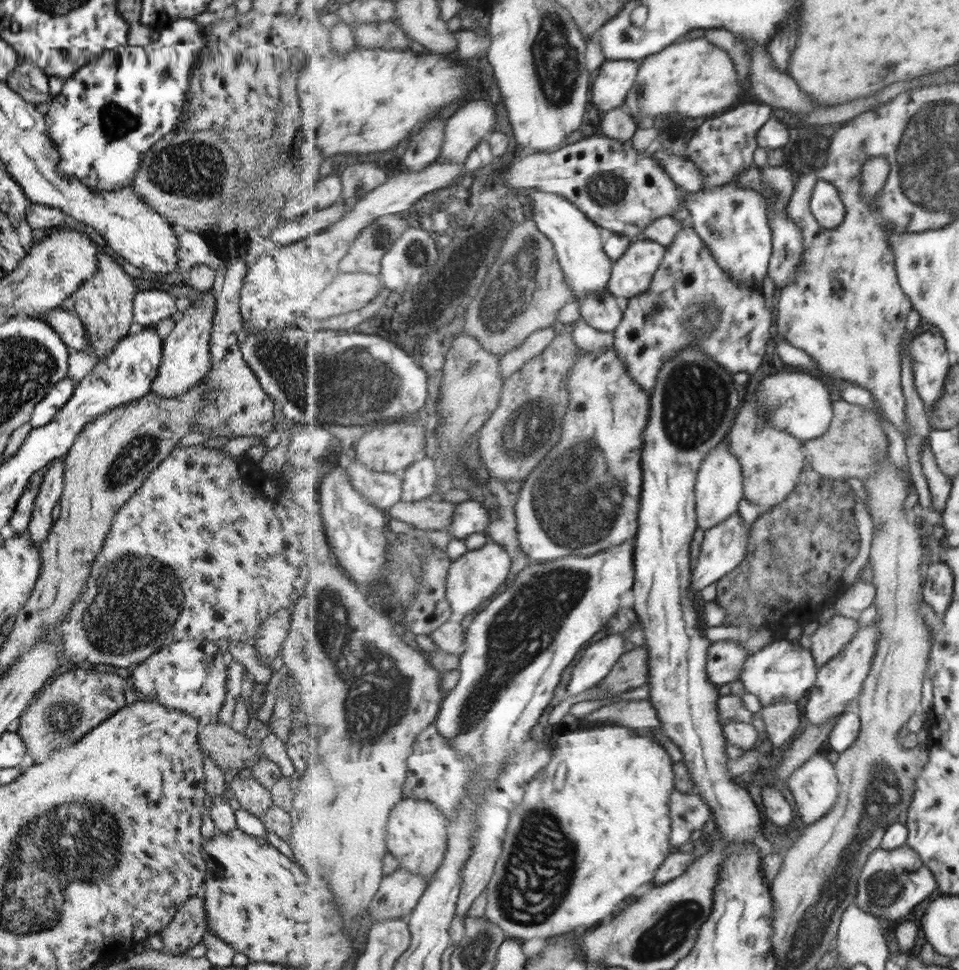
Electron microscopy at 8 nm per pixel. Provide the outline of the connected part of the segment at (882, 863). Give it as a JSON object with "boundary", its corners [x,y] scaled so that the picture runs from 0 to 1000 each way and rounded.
{"boundary":[[[946,870],[931,876],[917,873],[899,895],[894,934],[912,945],[936,949],[950,942],[977,916],[977,905],[953,874]]]}

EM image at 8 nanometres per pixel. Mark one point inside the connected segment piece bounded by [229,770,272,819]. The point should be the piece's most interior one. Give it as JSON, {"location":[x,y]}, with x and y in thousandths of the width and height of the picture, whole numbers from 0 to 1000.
{"location":[266,824]}

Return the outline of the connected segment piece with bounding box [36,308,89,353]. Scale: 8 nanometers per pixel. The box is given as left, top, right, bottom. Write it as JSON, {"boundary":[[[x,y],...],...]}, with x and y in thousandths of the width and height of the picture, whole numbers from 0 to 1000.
{"boundary":[[[57,318],[43,323],[38,329],[48,332],[62,345],[69,358],[72,357],[88,364],[93,363],[87,335],[76,322],[71,323],[66,319]]]}

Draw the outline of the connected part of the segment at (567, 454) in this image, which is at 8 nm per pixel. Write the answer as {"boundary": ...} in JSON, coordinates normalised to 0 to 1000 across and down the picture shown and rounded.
{"boundary":[[[631,358],[621,364],[606,361],[595,378],[593,401],[595,419],[587,431],[587,452],[570,468],[557,488],[543,499],[538,522],[540,553],[545,569],[560,579],[578,578],[585,573],[617,574],[637,563],[659,558],[666,544],[669,521],[669,470],[674,457],[670,448],[679,426],[679,404],[673,402],[656,384],[644,361]]]}

